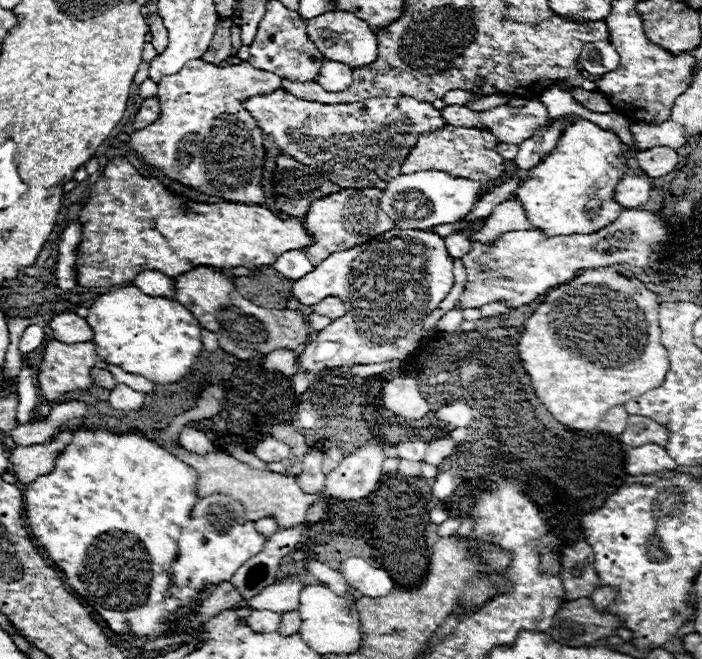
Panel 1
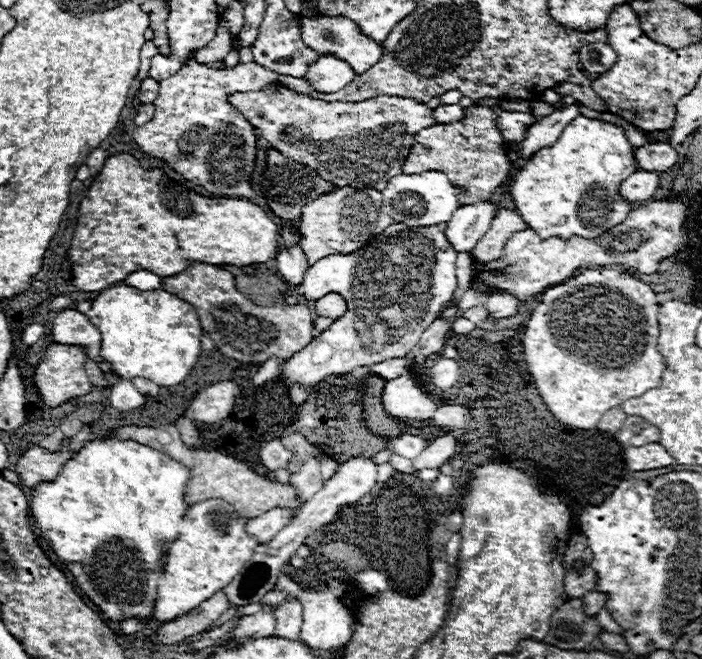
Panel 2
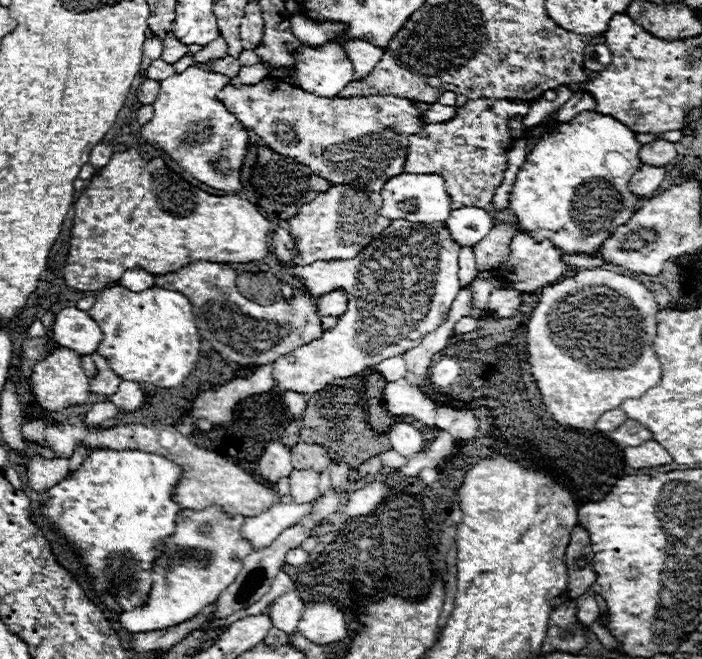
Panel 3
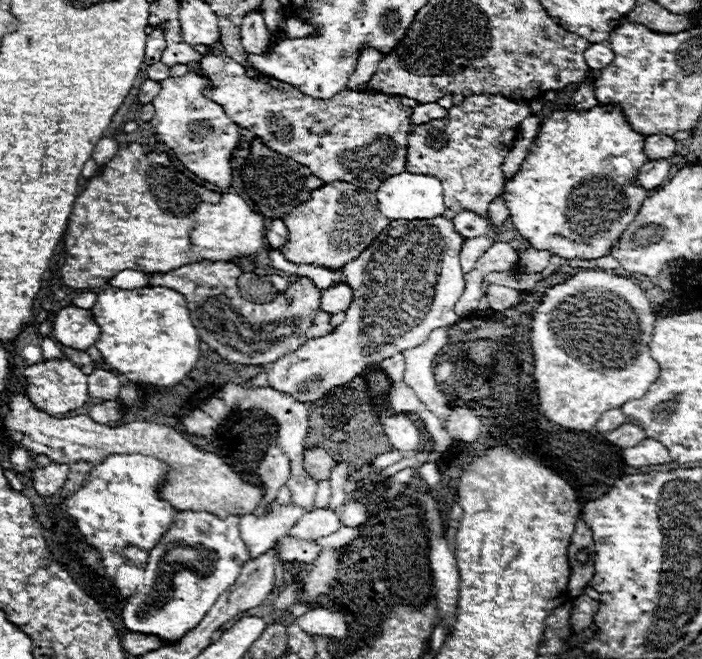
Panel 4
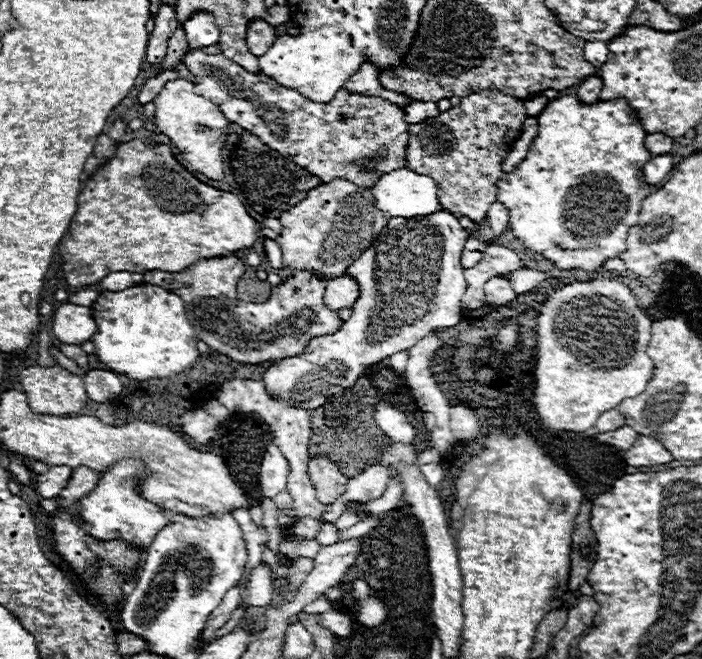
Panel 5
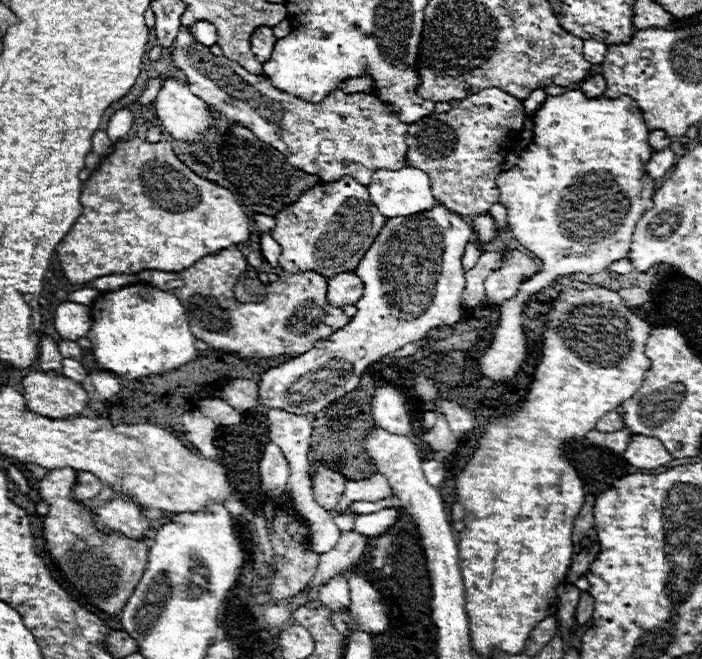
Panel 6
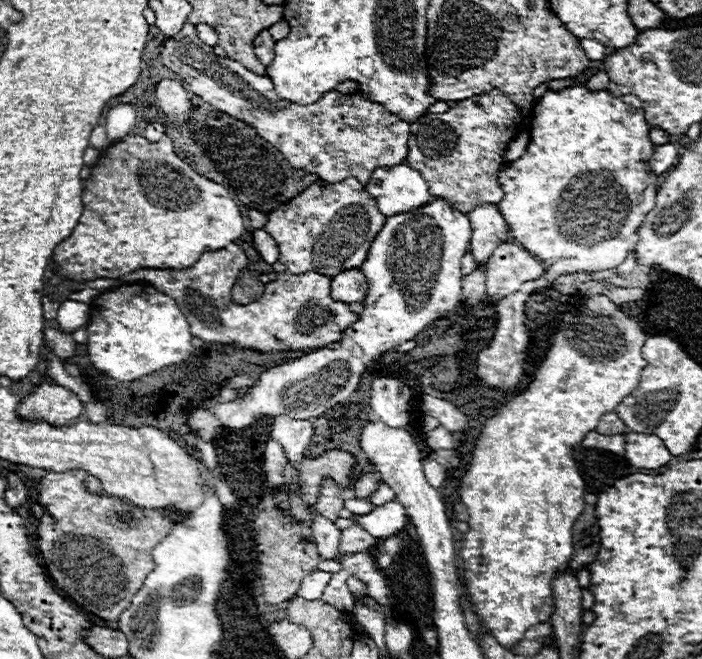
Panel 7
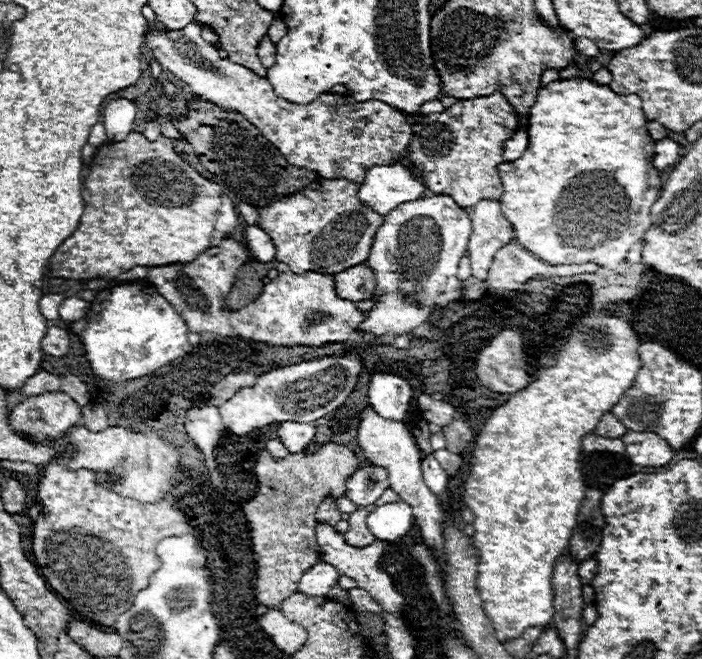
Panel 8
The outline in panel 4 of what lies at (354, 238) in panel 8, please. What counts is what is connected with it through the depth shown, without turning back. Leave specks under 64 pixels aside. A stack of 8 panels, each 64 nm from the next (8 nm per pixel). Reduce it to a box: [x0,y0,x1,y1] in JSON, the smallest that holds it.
[282,180,390,270]

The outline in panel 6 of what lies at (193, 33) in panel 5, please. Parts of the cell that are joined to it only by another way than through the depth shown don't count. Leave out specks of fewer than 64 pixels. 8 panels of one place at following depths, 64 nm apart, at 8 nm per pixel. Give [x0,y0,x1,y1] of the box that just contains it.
[190,22,218,46]

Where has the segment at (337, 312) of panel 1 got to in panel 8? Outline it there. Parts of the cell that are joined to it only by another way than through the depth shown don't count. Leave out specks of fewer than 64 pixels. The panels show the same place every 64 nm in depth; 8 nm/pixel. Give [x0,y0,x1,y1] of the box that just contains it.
[334,264,376,302]

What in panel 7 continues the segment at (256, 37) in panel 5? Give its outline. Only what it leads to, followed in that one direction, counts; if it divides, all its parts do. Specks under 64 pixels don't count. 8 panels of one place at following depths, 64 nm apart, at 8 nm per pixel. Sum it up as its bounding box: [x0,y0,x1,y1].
[254,30,274,66]

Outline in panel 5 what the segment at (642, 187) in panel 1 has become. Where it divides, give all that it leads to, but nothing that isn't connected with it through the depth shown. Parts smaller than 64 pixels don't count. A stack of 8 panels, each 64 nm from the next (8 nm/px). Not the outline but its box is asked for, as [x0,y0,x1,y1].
[644,154,674,186]

